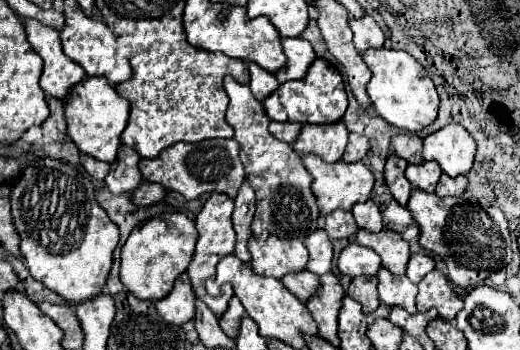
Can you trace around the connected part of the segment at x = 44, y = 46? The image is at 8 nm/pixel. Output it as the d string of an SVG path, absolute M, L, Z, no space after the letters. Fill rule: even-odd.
M23 19L23 23L29 45L33 45L35 53L39 53L43 59L41 89L57 99L65 99L69 89L85 77L85 71L81 71L77 63L63 55L57 29L45 27L35 19Z

